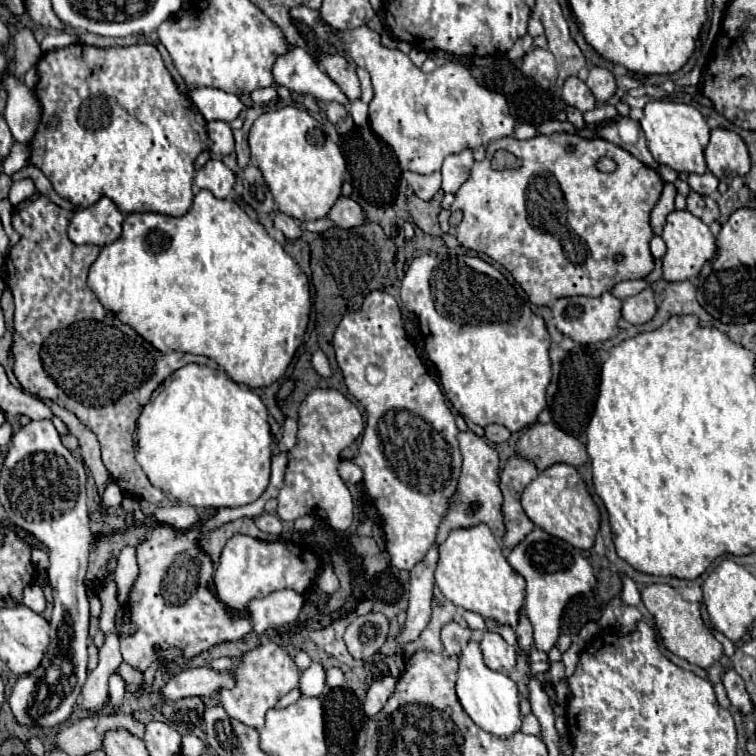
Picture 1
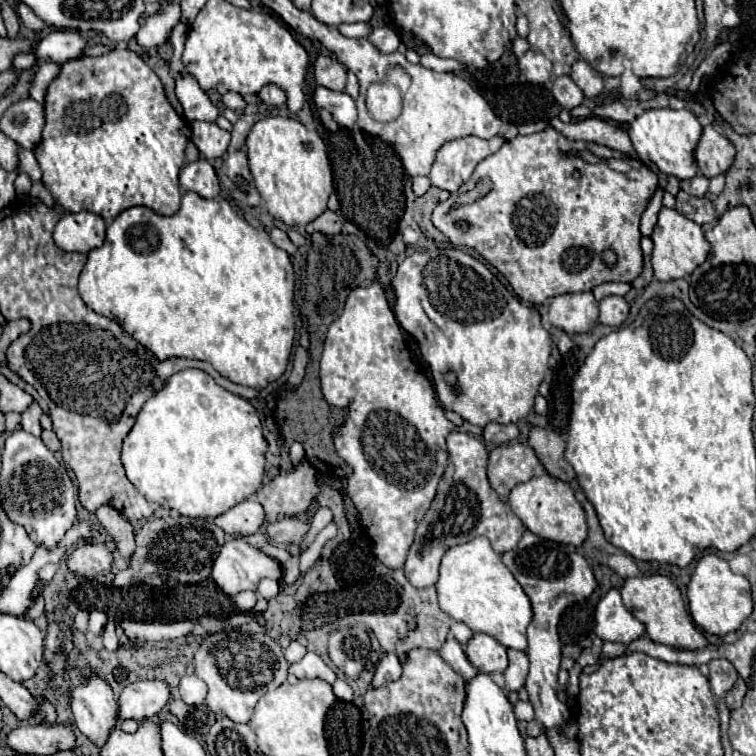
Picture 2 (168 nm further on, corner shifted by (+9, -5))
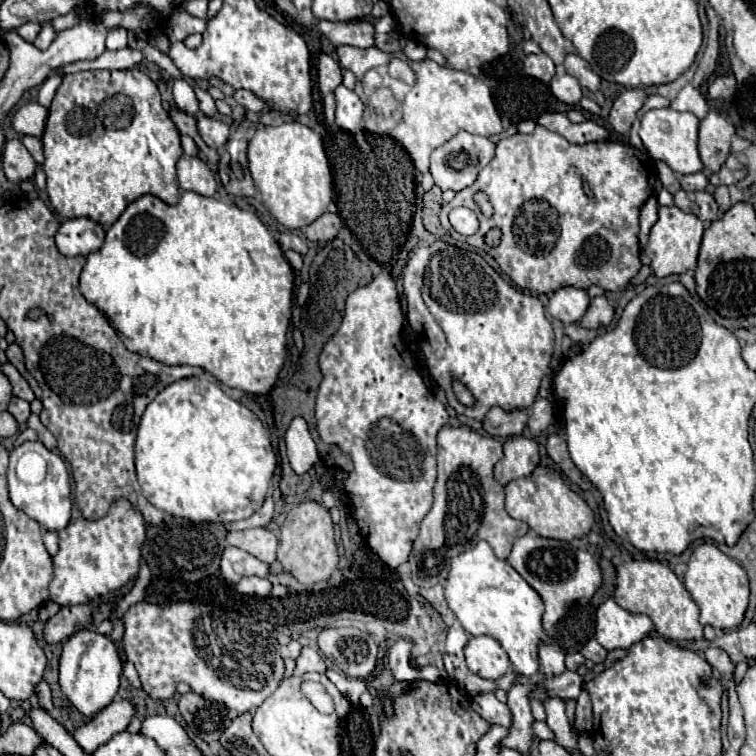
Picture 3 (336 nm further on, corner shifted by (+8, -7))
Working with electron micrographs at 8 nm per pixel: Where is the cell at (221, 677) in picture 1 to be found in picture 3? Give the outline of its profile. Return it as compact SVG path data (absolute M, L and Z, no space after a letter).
M129 699L113 701L105 709L101 709L89 723L81 725L73 737L87 751L93 753L99 745L107 743L115 733L125 731L135 715L135 705Z

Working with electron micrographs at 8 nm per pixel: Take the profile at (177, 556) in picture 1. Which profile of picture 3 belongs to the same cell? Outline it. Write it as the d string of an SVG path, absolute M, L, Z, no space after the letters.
M245 577L237 583L235 591L239 595L257 595L257 597L267 597L271 593L271 583L269 579L261 579L261 577Z

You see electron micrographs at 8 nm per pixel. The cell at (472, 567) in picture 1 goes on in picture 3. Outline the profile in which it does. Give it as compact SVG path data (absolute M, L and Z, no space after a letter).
M479 541L451 559L445 599L469 635L491 635L501 643L517 673L533 677L539 671L537 645L547 641L541 629L543 601L507 561L495 557L487 541Z

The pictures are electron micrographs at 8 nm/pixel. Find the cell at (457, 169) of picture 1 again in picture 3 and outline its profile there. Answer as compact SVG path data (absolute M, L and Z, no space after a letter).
M459 131L453 139L437 147L431 154L431 175L435 179L435 185L445 189L451 189L455 193L463 191L465 187L473 185L477 179L477 173L493 159L495 155L495 143L489 141L487 137L471 135L467 131Z

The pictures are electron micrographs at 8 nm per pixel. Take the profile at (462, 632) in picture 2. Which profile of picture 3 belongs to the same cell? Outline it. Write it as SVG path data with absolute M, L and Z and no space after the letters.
M453 625L447 633L447 641L445 641L445 653L453 653L453 655L461 655L465 645L467 645L469 637L465 633L465 629L461 625Z

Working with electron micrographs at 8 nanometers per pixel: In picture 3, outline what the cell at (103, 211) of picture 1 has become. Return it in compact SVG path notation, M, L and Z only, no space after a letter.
M89 217L63 221L55 235L57 249L67 257L89 255L103 245L103 239L105 239L105 229L99 223L91 221Z

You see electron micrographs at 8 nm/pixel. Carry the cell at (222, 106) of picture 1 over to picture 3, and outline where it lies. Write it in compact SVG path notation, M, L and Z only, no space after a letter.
M175 79L175 83L173 83L173 99L175 99L175 105L181 111L185 111L187 115L199 113L199 99L195 95L193 85L187 79Z

